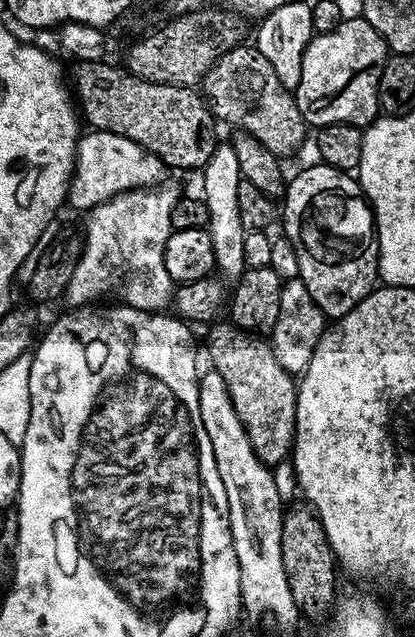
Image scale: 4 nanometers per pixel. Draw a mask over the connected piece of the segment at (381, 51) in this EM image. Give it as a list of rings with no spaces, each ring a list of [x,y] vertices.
[[[363,16],[355,17],[345,17],[338,24],[338,28],[313,36],[302,56],[301,76],[294,93],[298,112],[302,112],[304,121],[309,127],[319,128],[345,122],[351,126],[367,128],[376,121],[381,113],[378,100],[378,80],[382,80],[382,68],[390,56],[390,51],[384,43],[384,37]]]

